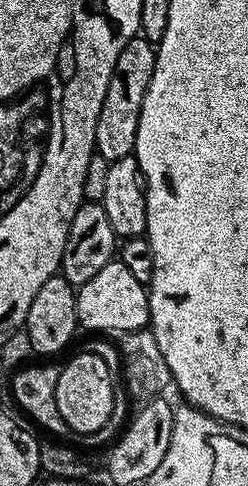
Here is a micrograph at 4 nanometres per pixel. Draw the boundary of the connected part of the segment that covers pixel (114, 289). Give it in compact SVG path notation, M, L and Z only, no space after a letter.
M112 260L93 276L84 286L78 287L75 296L75 307L79 317L79 326L87 330L130 330L144 329L151 321L148 287L141 280L135 279L129 268L118 260Z

